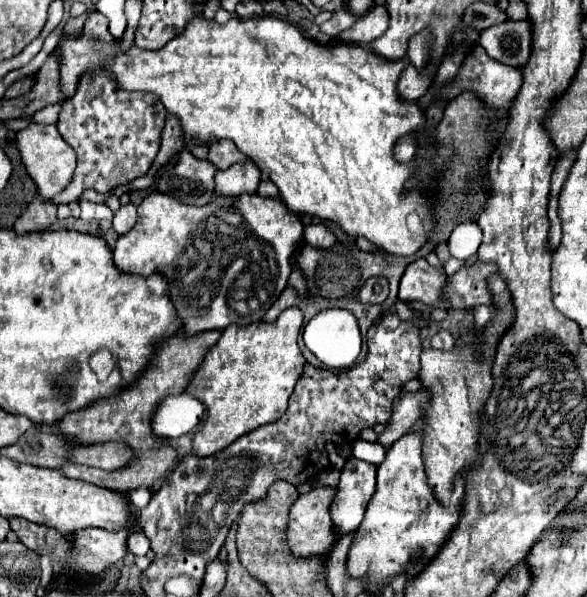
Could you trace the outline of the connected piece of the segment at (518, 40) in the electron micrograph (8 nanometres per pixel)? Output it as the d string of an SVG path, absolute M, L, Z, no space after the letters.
M503 22L481 32L479 44L491 58L509 66L523 66L531 54L531 24Z

